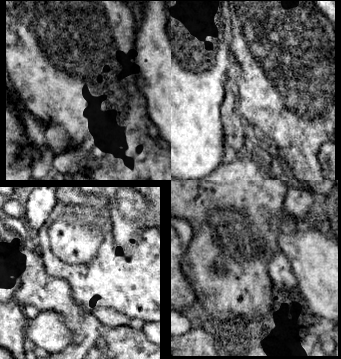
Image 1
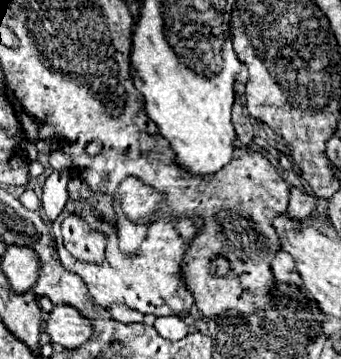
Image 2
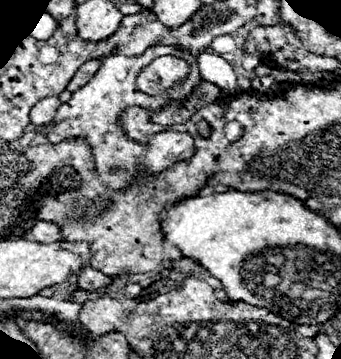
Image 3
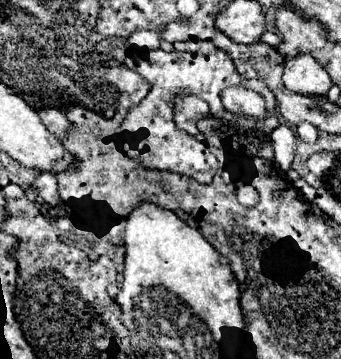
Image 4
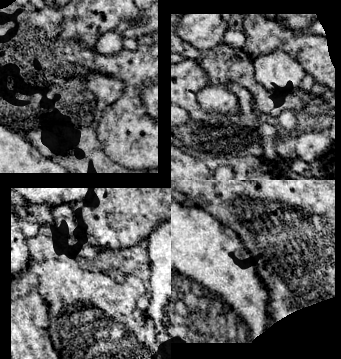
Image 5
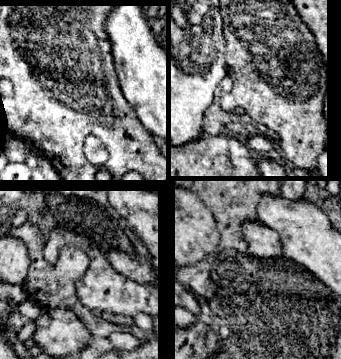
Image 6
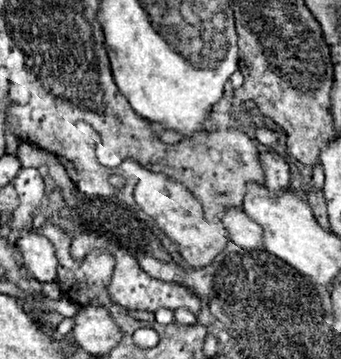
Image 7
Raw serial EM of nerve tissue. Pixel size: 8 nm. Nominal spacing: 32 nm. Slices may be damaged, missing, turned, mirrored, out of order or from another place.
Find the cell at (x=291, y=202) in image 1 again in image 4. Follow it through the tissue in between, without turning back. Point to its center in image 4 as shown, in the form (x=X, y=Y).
(x=45, y=182)

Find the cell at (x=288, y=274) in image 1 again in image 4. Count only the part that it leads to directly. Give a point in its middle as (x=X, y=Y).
(x=56, y=121)

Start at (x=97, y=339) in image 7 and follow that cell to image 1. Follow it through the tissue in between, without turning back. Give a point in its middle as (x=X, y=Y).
(x=48, y=331)

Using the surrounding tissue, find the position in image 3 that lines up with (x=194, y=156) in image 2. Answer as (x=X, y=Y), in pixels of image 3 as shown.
(x=181, y=207)

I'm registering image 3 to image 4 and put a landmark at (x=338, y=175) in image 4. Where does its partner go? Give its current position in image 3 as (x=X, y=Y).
(x=274, y=48)

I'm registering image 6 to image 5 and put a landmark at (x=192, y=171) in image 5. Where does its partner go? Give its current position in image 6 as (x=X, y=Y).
(x=120, y=197)

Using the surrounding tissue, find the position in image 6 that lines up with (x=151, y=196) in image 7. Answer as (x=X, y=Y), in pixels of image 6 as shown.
(x=124, y=196)

